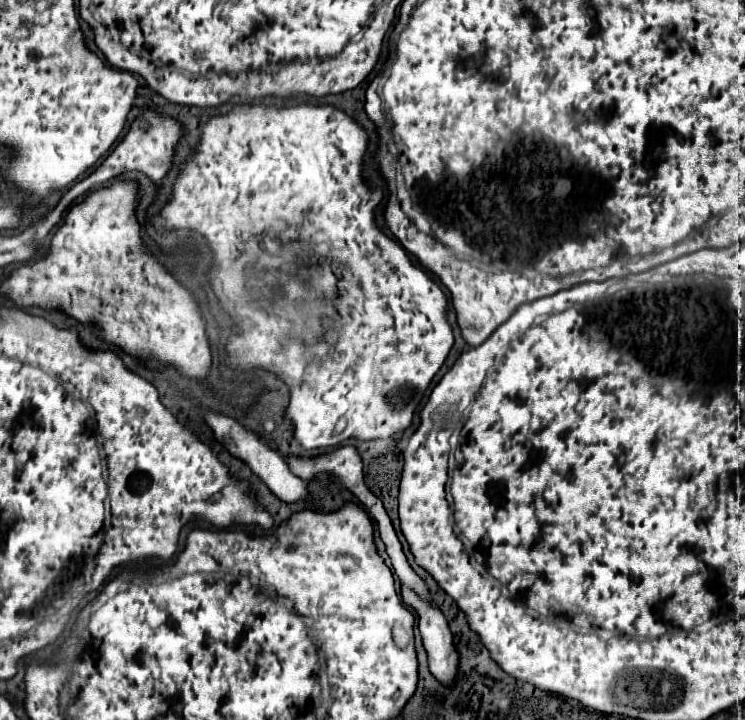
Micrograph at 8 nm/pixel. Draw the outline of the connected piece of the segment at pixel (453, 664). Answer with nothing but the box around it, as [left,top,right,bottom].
[402,589,458,687]

